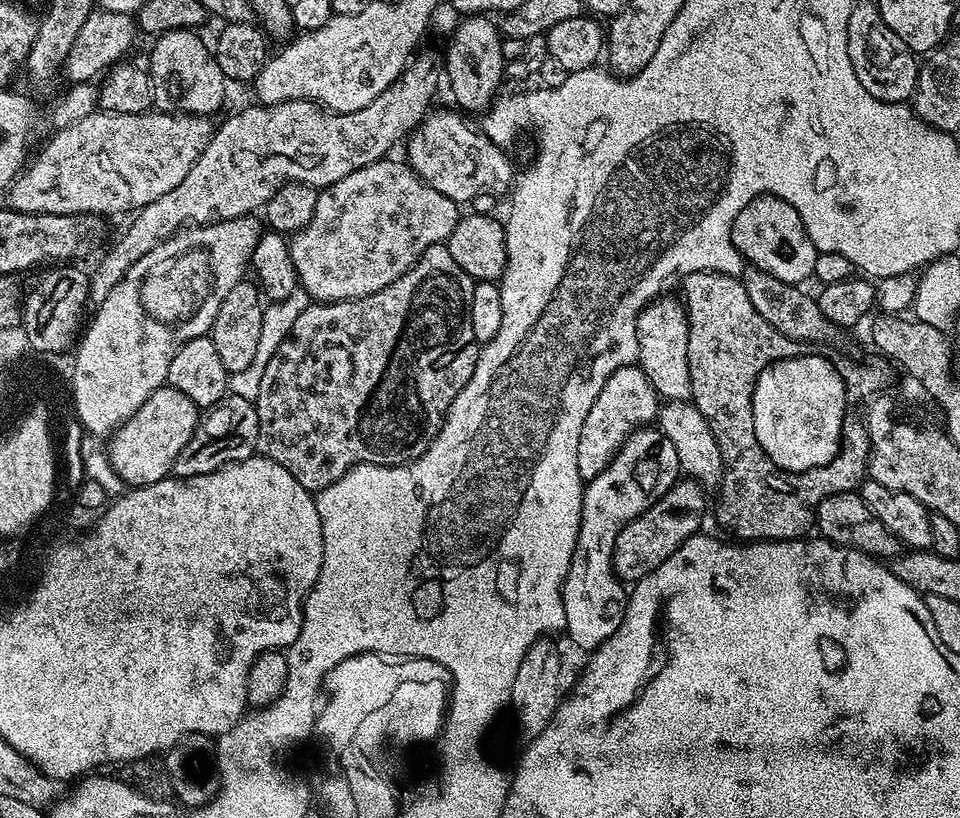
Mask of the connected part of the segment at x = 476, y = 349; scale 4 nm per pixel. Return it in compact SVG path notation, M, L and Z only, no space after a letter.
M447 243L430 246L418 258L418 262L406 274L402 274L390 286L378 290L369 296L363 296L357 300L334 300L331 302L310 302L302 311L302 314L295 319L294 326L283 338L281 345L266 364L263 371L261 386L258 387L258 394L255 398L256 413L258 414L258 442L256 452L261 456L268 456L278 466L285 470L290 470L298 482L310 493L318 493L326 486L338 482L348 469L355 464L381 464L387 468L393 468L399 464L411 464L434 442L434 438L439 434L440 427L444 424L444 413L450 410L454 398L470 382L474 374L474 366L480 357L481 345L476 343L474 338L474 326L470 326L470 294L474 281L458 262L454 262L454 257L450 255Z

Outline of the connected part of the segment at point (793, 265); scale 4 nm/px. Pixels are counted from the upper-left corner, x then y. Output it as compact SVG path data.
M772 195L756 197L745 206L742 214L738 214L738 218L734 218L732 246L755 267L766 270L766 274L774 274L774 278L790 286L803 285L803 280L813 275L818 255L814 242L810 242L806 234L806 226L802 226L798 210L794 210L790 202Z

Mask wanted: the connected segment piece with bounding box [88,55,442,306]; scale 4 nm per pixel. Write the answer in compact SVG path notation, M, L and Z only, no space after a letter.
M417 55L412 58L404 67L404 71L388 89L383 90L382 94L375 98L368 106L362 110L356 110L353 113L338 113L325 110L320 104L310 100L292 100L282 101L281 104L265 104L263 106L255 106L256 108L244 108L241 112L236 112L224 125L217 127L212 133L210 142L206 146L206 150L202 150L202 154L198 158L198 162L194 162L194 166L190 166L190 174L186 174L186 178L182 178L182 182L178 182L178 186L174 186L174 190L169 190L167 194L162 194L162 198L154 198L154 202L150 202L142 209L139 209L131 217L132 220L128 224L128 229L120 236L120 241L101 258L96 264L96 269L91 269L88 277L88 299L93 305L98 306L110 294L110 290L114 290L114 286L118 286L118 282L122 282L122 278L126 274L126 270L130 270L130 266L134 266L134 262L138 262L138 258L142 258L142 254L146 254L150 250L154 250L154 246L162 240L169 240L175 232L181 231L185 226L203 226L218 220L233 220L239 216L247 216L255 213L257 210L263 209L268 200L277 190L289 180L293 179L303 184L308 184L314 189L329 188L334 182L338 182L338 178L346 178L346 174L354 174L354 170L362 170L362 166L370 166L370 162L385 159L389 155L388 152L396 143L403 141L405 137L411 133L413 128L418 127L421 120L428 115L433 107L432 95L436 92L436 87L442 84L442 72L436 68L432 68L432 64L426 57Z

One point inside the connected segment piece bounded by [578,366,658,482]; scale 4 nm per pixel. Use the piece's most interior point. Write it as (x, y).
(628, 401)

